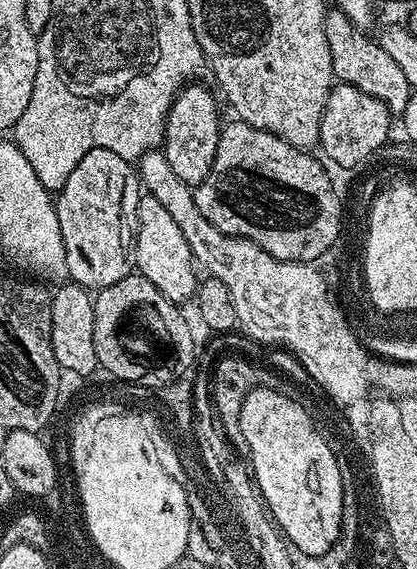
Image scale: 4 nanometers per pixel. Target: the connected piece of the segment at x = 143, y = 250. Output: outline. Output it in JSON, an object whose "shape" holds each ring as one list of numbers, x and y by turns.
{"shape":[[144,195,138,200,137,225,137,272,148,279,148,283,155,285,160,290,160,295,164,295,169,301,183,303,189,297,191,300,200,284,199,270,188,247,188,239,184,239,179,225,172,219,172,214,154,197]]}

